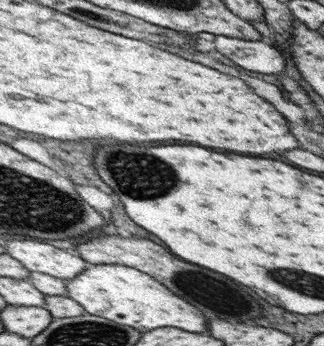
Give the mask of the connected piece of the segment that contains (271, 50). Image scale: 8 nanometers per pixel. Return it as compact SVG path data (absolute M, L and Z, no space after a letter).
M217 36L215 54L247 72L278 74L285 71L283 54L270 43L262 40L249 41Z

